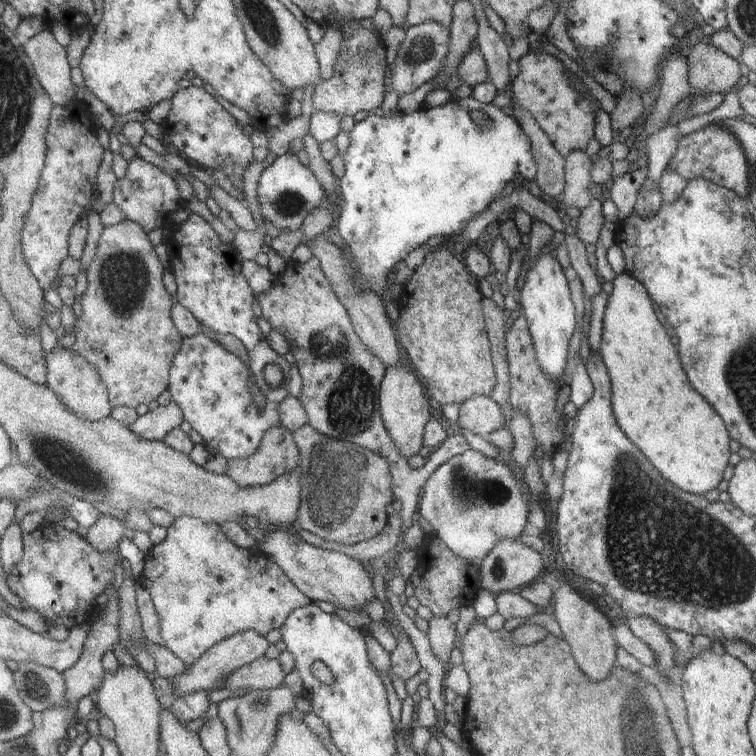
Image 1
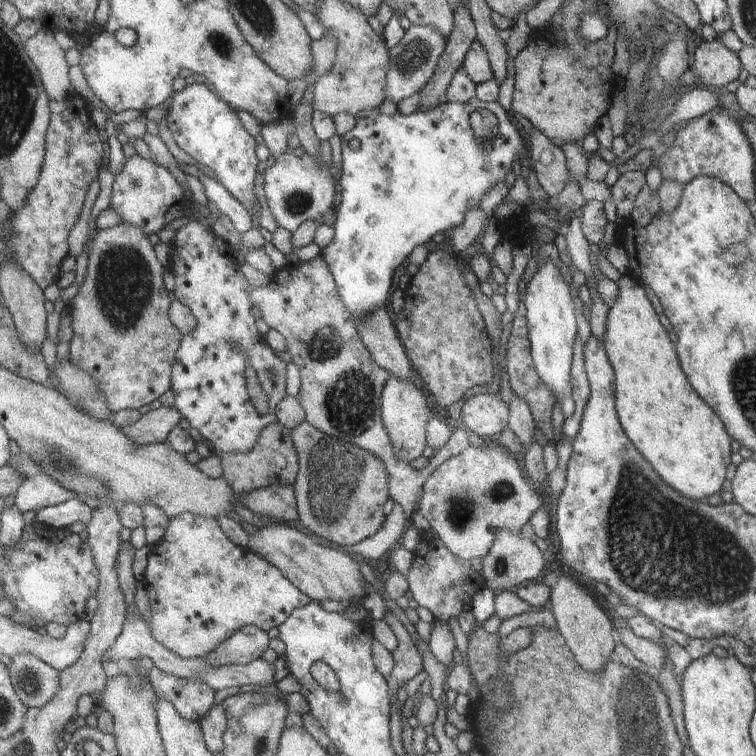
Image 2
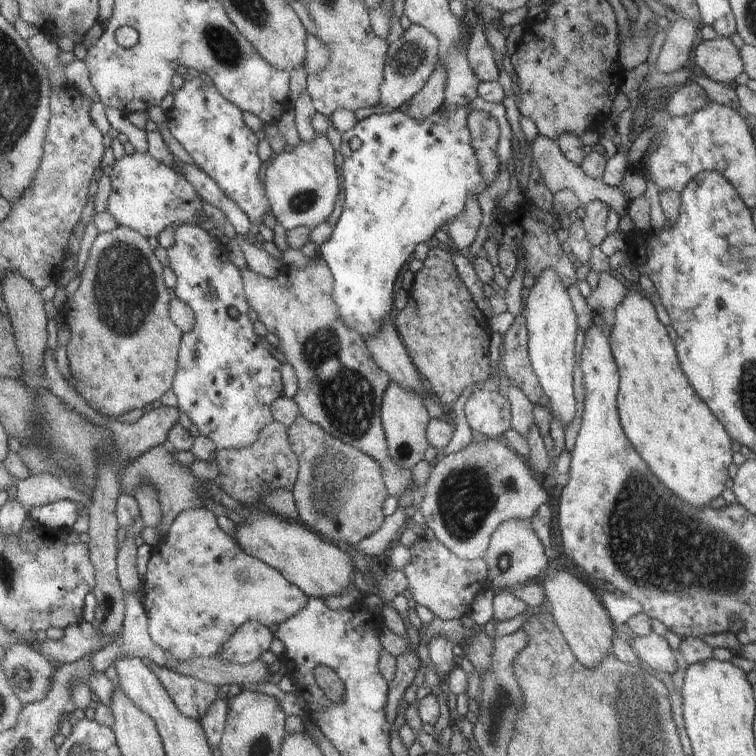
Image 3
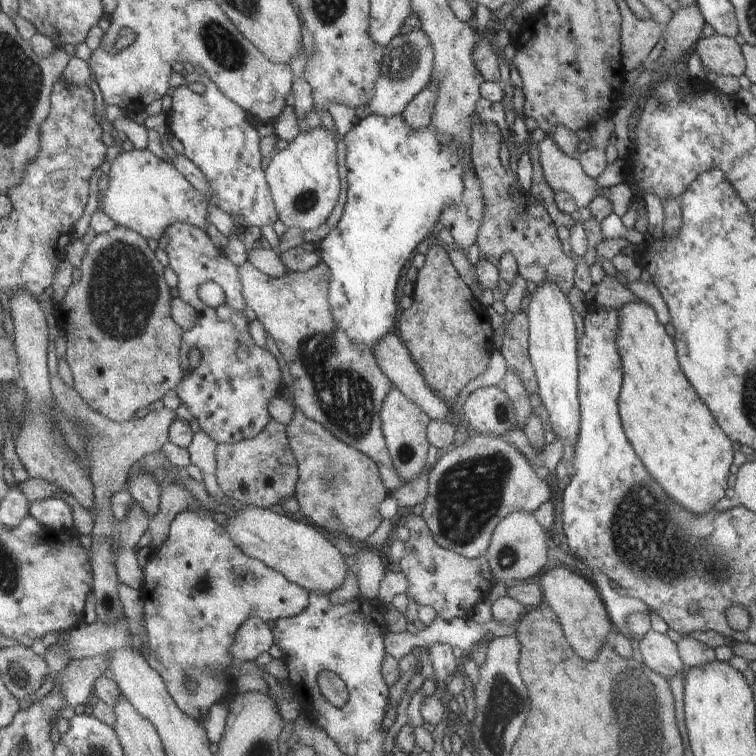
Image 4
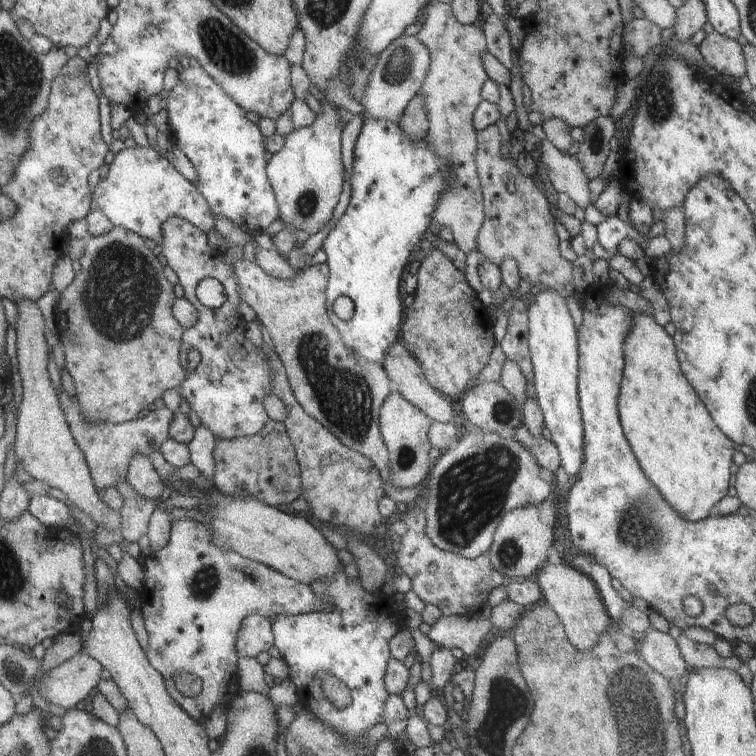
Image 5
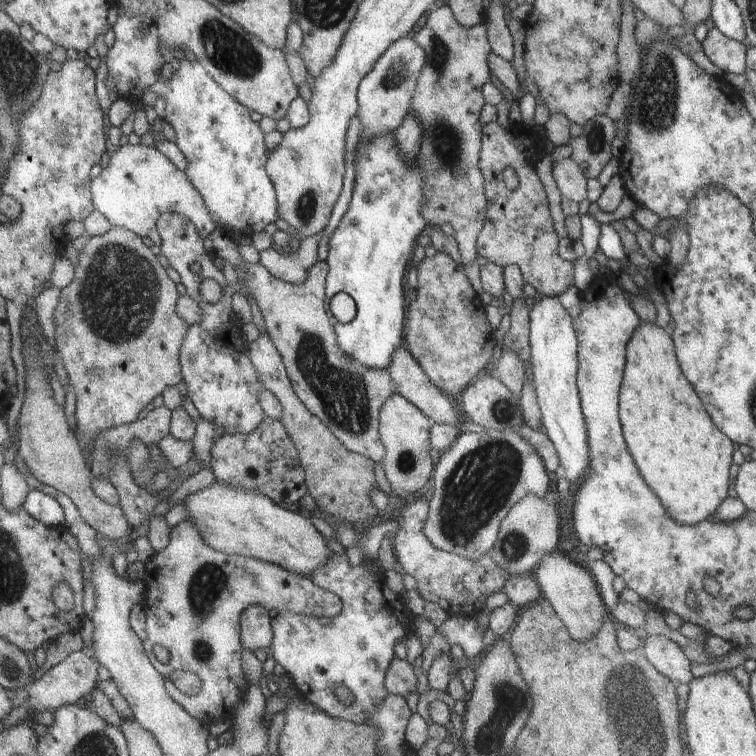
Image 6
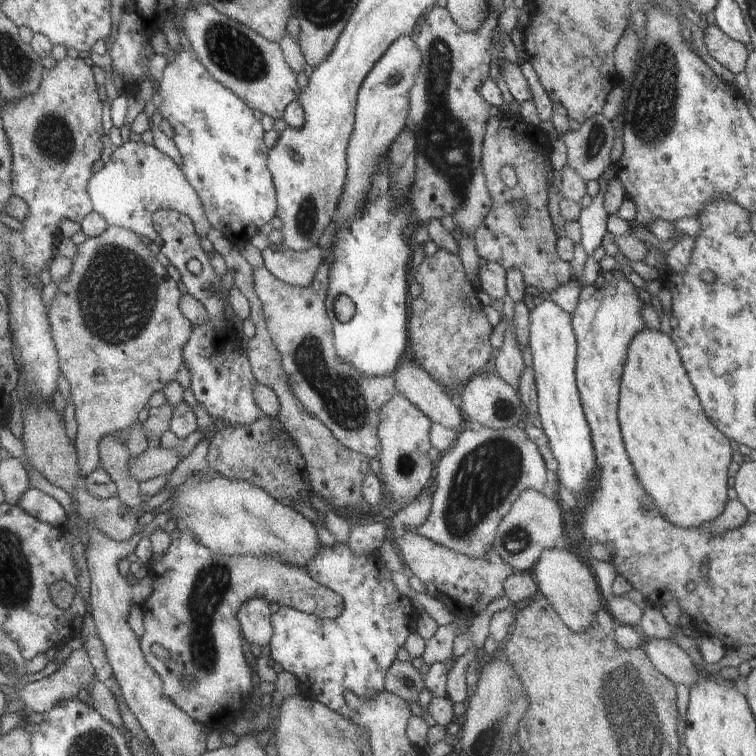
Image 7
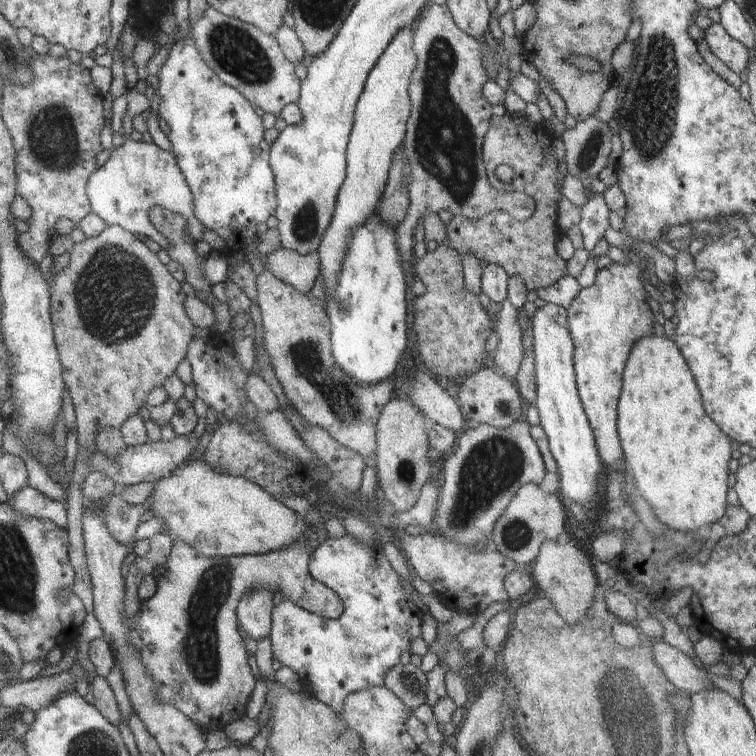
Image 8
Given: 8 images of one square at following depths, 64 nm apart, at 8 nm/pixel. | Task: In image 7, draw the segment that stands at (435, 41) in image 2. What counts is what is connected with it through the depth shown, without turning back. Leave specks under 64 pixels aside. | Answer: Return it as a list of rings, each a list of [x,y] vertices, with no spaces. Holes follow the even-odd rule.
[[[401,36],[388,47],[362,81],[357,94],[353,131],[347,148],[347,181],[334,218],[337,224],[336,231],[339,231],[341,224],[363,205],[375,168],[379,167],[382,159],[386,159],[392,141],[396,140],[398,133],[407,126],[411,88],[414,86],[420,63],[421,54],[415,42],[410,36]]]

